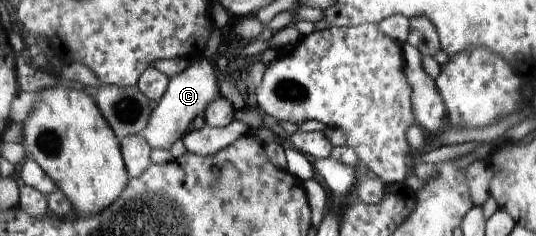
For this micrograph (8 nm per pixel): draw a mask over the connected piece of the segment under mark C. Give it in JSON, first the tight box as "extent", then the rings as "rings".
{"extent":[142,59,220,150],"rings":[[[205,59],[195,62],[181,73],[169,79],[169,85],[162,100],[155,104],[150,121],[142,132],[151,149],[170,150],[188,131],[190,124],[220,97],[216,77],[212,73],[210,62]]]}

